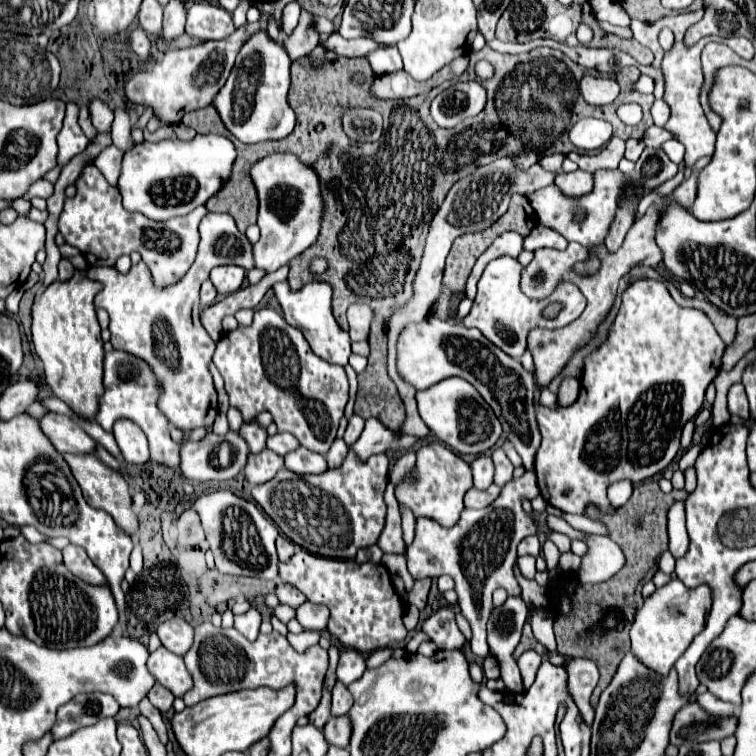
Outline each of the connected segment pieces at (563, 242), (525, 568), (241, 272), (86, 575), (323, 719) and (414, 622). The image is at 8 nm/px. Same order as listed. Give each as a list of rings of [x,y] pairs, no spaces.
[[[537,225],[527,237],[525,237],[525,249],[527,251],[535,251],[535,249],[543,249],[543,247],[553,247],[553,249],[565,249],[567,247],[567,239],[563,235],[559,235],[559,231]]]
[[[519,557],[517,559],[517,565],[519,565],[519,571],[521,571],[521,575],[525,577],[525,579],[535,579],[535,559],[533,557]]]
[[[223,265],[211,271],[211,281],[219,295],[229,295],[239,291],[243,285],[243,279],[245,279],[245,269],[237,265]]]
[[[67,545],[63,549],[63,563],[81,581],[91,583],[91,585],[107,585],[107,577],[103,575],[103,571],[99,571],[99,567],[95,567],[95,563],[91,563],[83,547]]]
[[[323,689],[323,697],[321,697],[317,709],[311,711],[311,715],[309,715],[309,723],[315,725],[317,729],[323,729],[323,725],[325,725],[325,723],[329,721],[329,717],[331,717],[329,707],[331,707],[331,693],[329,693],[327,689]]]
[[[407,605],[407,611],[403,615],[403,623],[409,631],[417,629],[419,627],[419,609],[415,605]]]

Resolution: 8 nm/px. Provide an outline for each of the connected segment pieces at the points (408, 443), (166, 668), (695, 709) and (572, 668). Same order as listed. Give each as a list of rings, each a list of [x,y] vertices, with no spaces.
[[[367,419],[365,429],[361,437],[351,445],[351,449],[365,461],[371,455],[377,453],[399,453],[399,451],[411,451],[419,443],[419,437],[403,433],[403,431],[393,431],[385,427],[379,419]]]
[[[159,647],[149,655],[149,671],[155,675],[157,683],[167,687],[175,697],[183,697],[193,687],[193,677],[187,671],[183,657]]]
[[[689,703],[675,715],[671,729],[671,743],[681,747],[705,741],[723,741],[735,735],[737,723],[739,719],[735,715],[731,717],[711,715],[705,709],[701,709],[699,703]]]
[[[571,659],[565,669],[569,671],[569,691],[573,693],[583,719],[591,725],[595,713],[589,699],[599,681],[599,670],[595,662],[589,659]]]

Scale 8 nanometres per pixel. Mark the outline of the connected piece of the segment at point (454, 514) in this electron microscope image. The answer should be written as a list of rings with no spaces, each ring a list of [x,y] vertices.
[[[435,441],[423,445],[417,451],[417,481],[399,485],[395,489],[397,501],[413,511],[415,517],[429,517],[437,521],[441,527],[453,527],[459,521],[461,511],[465,509],[463,497],[473,487],[471,467],[465,459],[461,459],[453,449]]]

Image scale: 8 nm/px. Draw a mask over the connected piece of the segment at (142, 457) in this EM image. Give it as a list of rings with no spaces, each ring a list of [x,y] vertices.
[[[117,419],[113,435],[127,463],[145,463],[150,458],[147,437],[141,427],[129,419]]]

